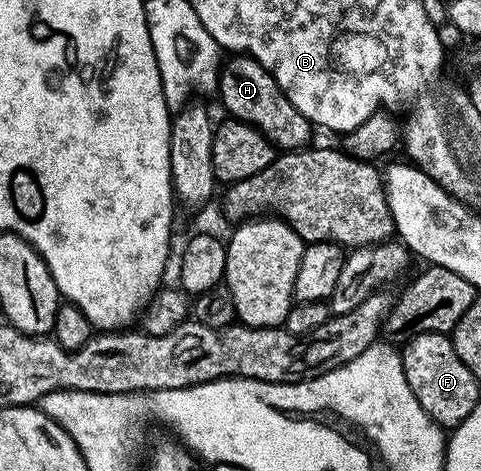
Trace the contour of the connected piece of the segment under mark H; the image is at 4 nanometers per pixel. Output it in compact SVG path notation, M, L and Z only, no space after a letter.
M234 53L223 62L216 95L222 98L227 116L255 127L275 149L288 152L305 148L311 142L312 124L306 120L304 113L300 113L300 109L296 109L296 105L292 105L292 101L288 101L284 89L276 85L272 73L268 73L268 69L264 69L264 65L250 55Z

